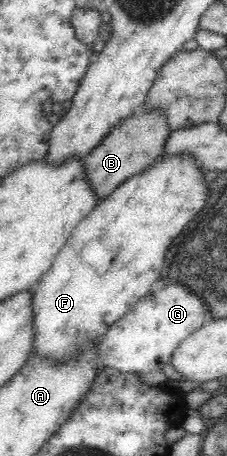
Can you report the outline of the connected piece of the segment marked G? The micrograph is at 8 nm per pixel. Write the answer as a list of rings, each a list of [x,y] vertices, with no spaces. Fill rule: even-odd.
[[[162,277],[152,283],[144,299],[138,301],[103,335],[98,349],[99,364],[102,369],[135,375],[162,370],[170,364],[170,357],[179,343],[208,320],[205,304],[201,303],[200,297],[185,289],[184,285]]]

